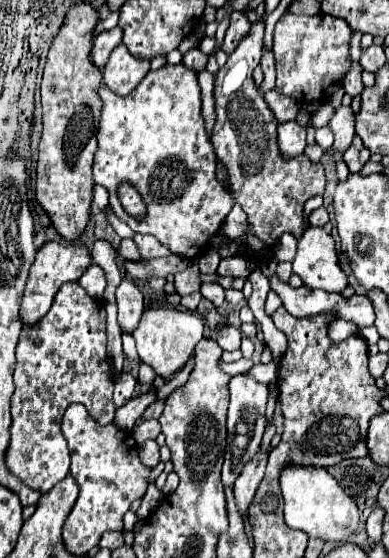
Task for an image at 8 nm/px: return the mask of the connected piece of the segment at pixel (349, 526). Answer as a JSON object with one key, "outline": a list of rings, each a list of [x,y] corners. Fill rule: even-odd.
{"outline":[[[286,464],[280,472],[280,490],[284,498],[284,522],[290,528],[306,532],[310,538],[322,538],[330,542],[348,540],[358,526],[358,510],[352,498],[340,490],[338,482],[318,466],[294,466]]]}

